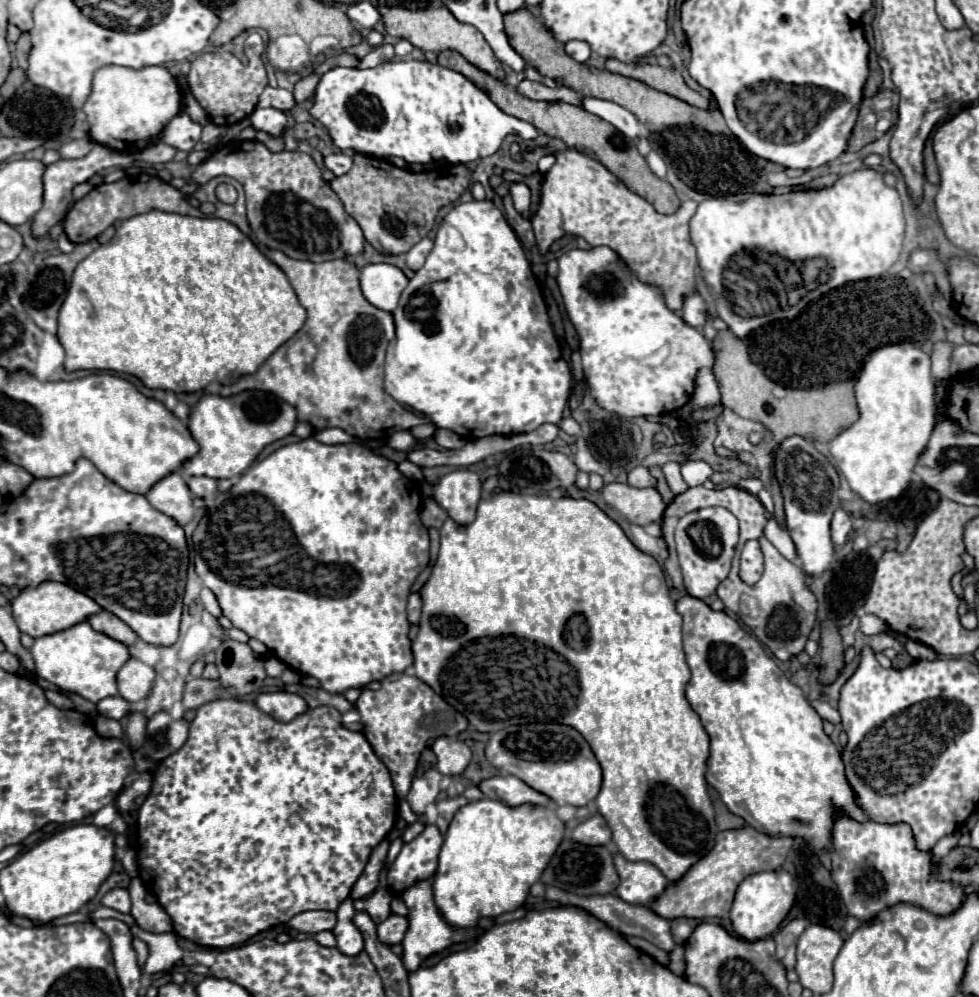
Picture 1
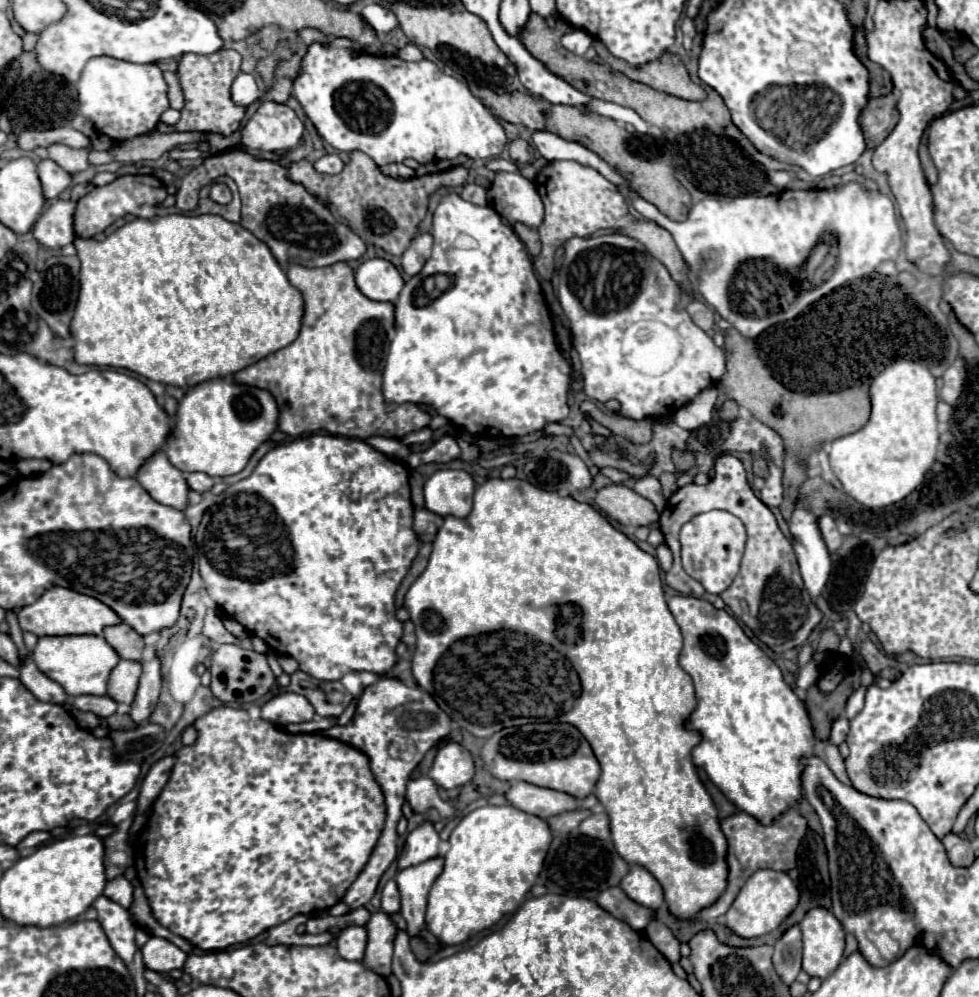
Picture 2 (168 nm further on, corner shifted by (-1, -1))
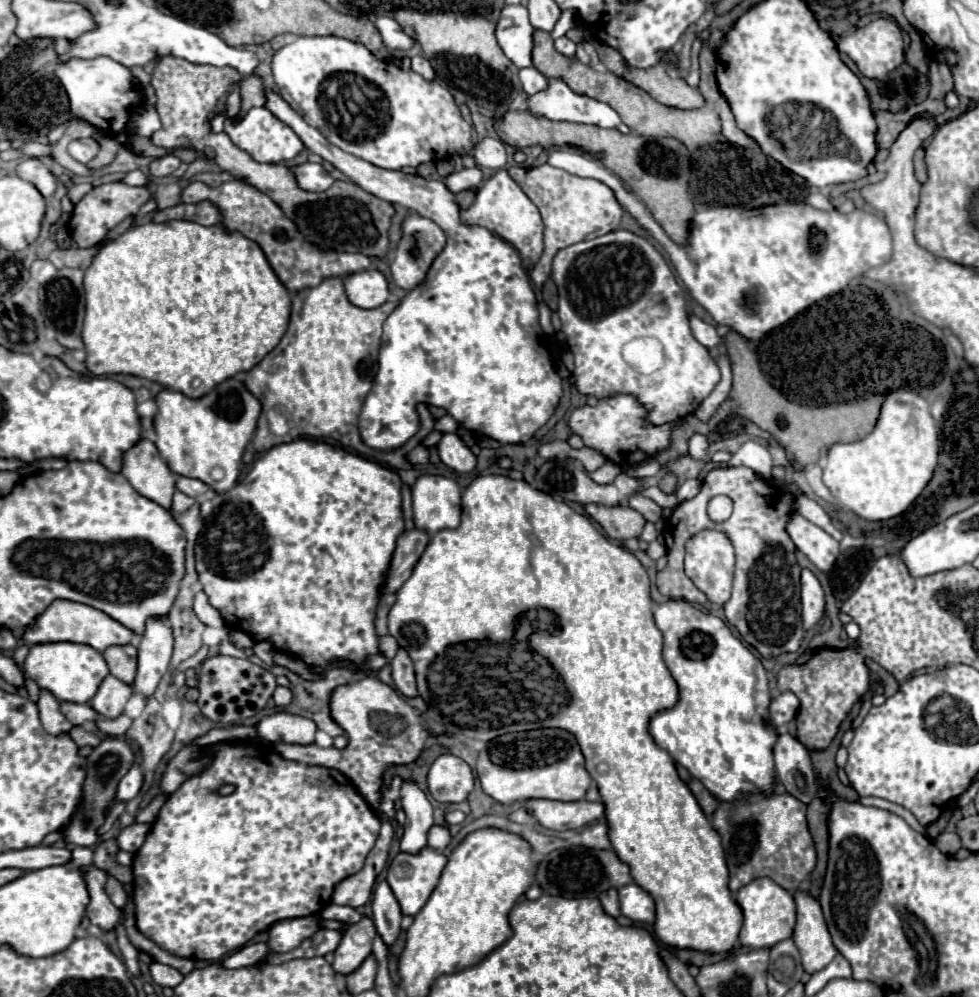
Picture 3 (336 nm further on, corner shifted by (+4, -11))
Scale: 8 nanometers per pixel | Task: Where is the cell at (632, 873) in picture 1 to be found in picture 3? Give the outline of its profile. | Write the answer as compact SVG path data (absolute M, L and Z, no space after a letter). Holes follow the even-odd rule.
M632 882L626 888L620 888L618 892L620 892L620 912L626 918L644 924L654 922L654 900L646 890Z

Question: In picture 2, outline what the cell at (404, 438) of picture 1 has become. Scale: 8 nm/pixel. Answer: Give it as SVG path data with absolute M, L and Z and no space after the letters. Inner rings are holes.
M423 428L423 430L417 430L417 432L411 432L411 434L407 434L405 438L401 438L401 442L405 444L405 446L411 446L411 444L425 444L425 442L429 442L431 440L431 430L429 428Z

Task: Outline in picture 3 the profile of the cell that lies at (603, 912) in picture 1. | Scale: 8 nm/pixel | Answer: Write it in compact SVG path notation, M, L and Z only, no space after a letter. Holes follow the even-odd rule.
M610 888L610 890L606 890L606 892L602 892L600 896L600 904L602 904L602 908L610 914L610 916L618 916L620 914L620 908L618 908L618 892L614 890L614 888Z

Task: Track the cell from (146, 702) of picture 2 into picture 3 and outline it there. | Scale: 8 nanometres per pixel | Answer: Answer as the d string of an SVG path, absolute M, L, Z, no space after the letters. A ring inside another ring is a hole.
M148 618L146 630L138 642L138 674L134 680L134 688L150 698L160 678L166 674L174 652L174 636L172 628L168 626L168 618Z

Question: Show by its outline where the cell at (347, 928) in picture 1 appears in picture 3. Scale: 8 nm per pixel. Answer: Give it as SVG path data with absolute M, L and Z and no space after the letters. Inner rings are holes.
M362 918L360 922L352 924L334 952L334 962L332 962L334 970L344 976L354 972L370 956L374 936L376 936L376 926L372 918Z

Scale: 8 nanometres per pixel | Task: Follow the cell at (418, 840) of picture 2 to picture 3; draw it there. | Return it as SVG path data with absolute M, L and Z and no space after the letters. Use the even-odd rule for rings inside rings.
M402 780L400 802L402 810L406 812L404 836L400 840L400 848L404 852L418 852L426 846L426 832L430 824L434 824L432 804L428 802L426 794L414 780Z

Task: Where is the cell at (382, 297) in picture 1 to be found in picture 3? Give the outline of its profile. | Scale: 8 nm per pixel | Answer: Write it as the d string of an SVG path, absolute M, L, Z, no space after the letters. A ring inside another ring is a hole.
M362 270L346 276L344 290L348 300L358 308L378 308L390 296L386 278L378 270Z

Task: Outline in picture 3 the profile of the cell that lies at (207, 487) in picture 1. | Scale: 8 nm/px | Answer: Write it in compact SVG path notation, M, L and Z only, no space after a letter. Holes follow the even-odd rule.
M176 476L176 488L178 488L180 492L184 492L186 496L198 498L198 496L202 496L202 494L208 490L208 484L204 484L202 480L196 480L196 478Z

